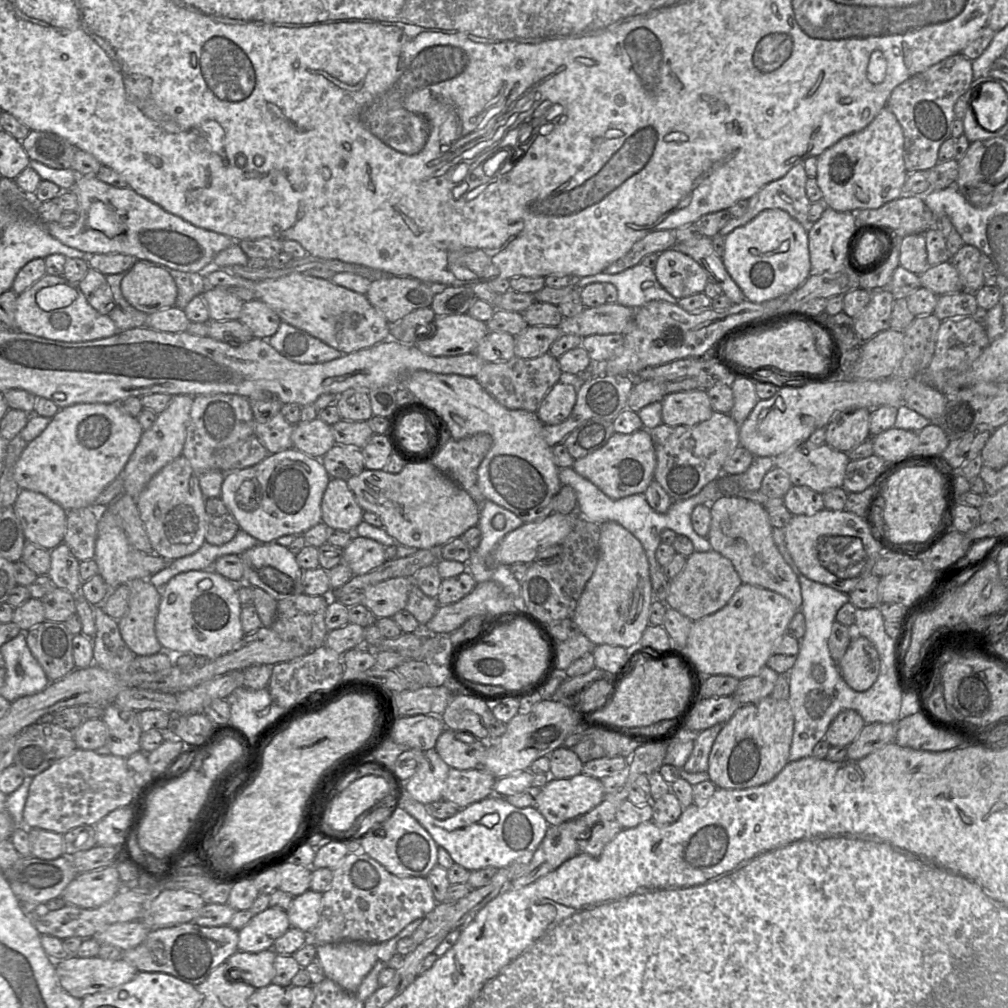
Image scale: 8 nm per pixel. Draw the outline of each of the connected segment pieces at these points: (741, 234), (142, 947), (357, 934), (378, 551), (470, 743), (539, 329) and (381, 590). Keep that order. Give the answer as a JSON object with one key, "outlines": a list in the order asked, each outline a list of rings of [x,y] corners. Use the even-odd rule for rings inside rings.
{"outlines":[[[[767,209],[724,237],[723,265],[752,303],[787,296],[811,274],[807,228],[781,209]]],[[[194,922],[150,930],[138,946],[121,957],[140,972],[164,972],[192,985],[199,985],[220,964],[238,951],[238,931],[230,926],[199,926]]],[[[349,854],[333,870],[332,884],[322,894],[319,921],[309,940],[315,945],[342,941],[386,942],[437,905],[426,877],[399,877],[368,854]]],[[[357,535],[343,549],[342,562],[347,565],[353,575],[363,575],[379,567],[387,561],[385,546],[379,542]]],[[[445,729],[434,749],[450,768],[467,770],[482,767],[488,742],[463,732]]],[[[527,326],[514,336],[516,357],[533,359],[548,353],[551,345],[562,335],[558,327]]],[[[406,577],[387,579],[363,590],[362,604],[379,618],[392,618],[405,609],[413,580]]]]}

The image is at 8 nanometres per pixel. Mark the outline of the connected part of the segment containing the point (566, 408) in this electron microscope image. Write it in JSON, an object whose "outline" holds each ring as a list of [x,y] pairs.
{"outline":[[[556,383],[543,398],[536,415],[543,425],[557,425],[571,414],[576,402],[577,384]]]}

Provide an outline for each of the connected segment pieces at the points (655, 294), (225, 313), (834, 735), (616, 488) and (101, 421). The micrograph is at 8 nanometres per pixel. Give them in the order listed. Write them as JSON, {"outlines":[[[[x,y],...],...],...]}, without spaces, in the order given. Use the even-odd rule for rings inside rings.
{"outlines":[[[[640,263],[617,274],[601,272],[582,277],[578,280],[577,289],[591,283],[614,285],[617,290],[616,303],[631,309],[637,309],[651,301],[666,301],[671,304],[678,302],[660,285],[654,270]]],[[[207,287],[201,295],[213,321],[239,319],[244,302],[218,288]]],[[[854,710],[839,713],[824,736],[830,747],[848,747],[860,734],[866,723]]],[[[642,428],[631,434],[613,433],[607,443],[591,454],[574,461],[572,468],[611,499],[644,494],[654,480],[655,449],[649,430]]],[[[80,403],[59,409],[45,430],[27,443],[15,465],[14,479],[20,490],[41,493],[65,511],[92,507],[102,491],[121,474],[143,431],[138,419],[125,413],[119,404]]]]}

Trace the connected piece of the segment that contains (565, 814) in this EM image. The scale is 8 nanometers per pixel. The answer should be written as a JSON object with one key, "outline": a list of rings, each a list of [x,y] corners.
{"outline":[[[580,773],[571,778],[550,779],[542,787],[536,808],[550,826],[559,825],[595,808],[604,795],[600,779]]]}

